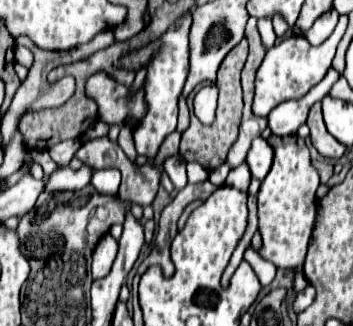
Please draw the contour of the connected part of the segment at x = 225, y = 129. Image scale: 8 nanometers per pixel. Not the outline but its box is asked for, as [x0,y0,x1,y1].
[180,40,248,170]

